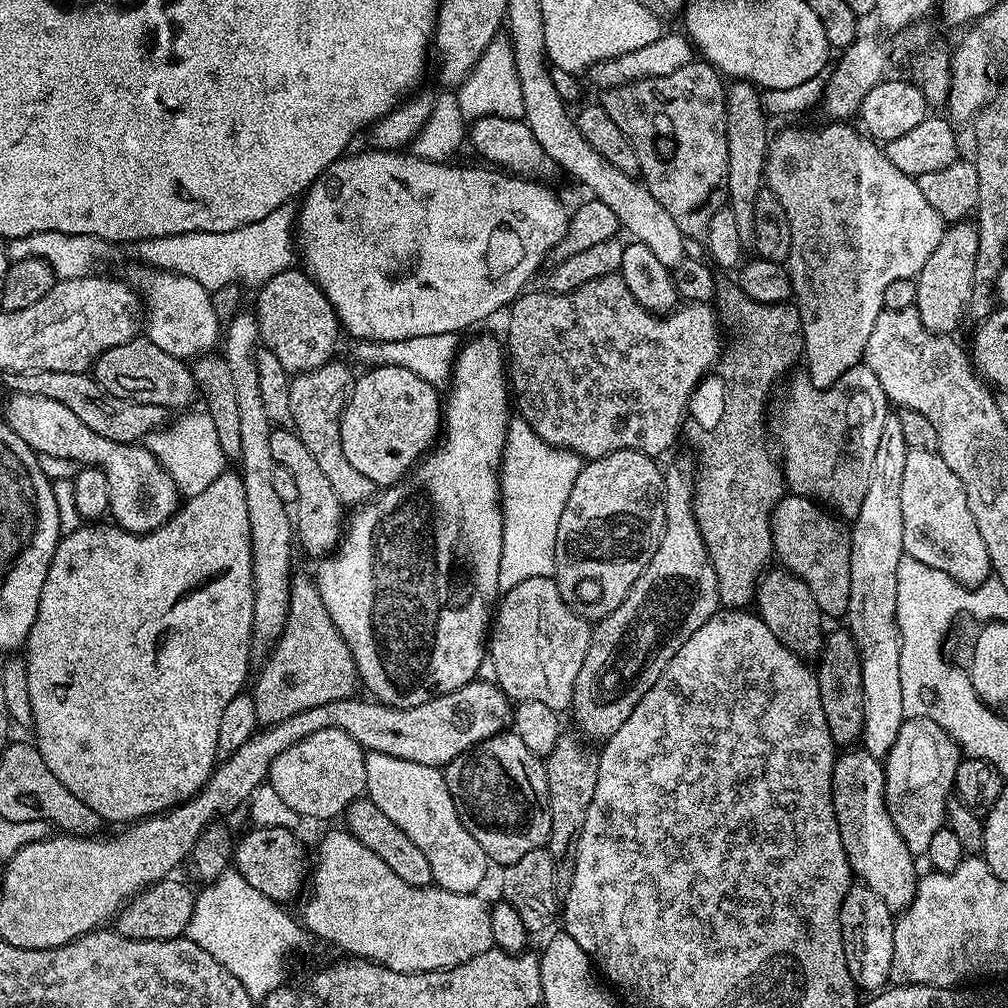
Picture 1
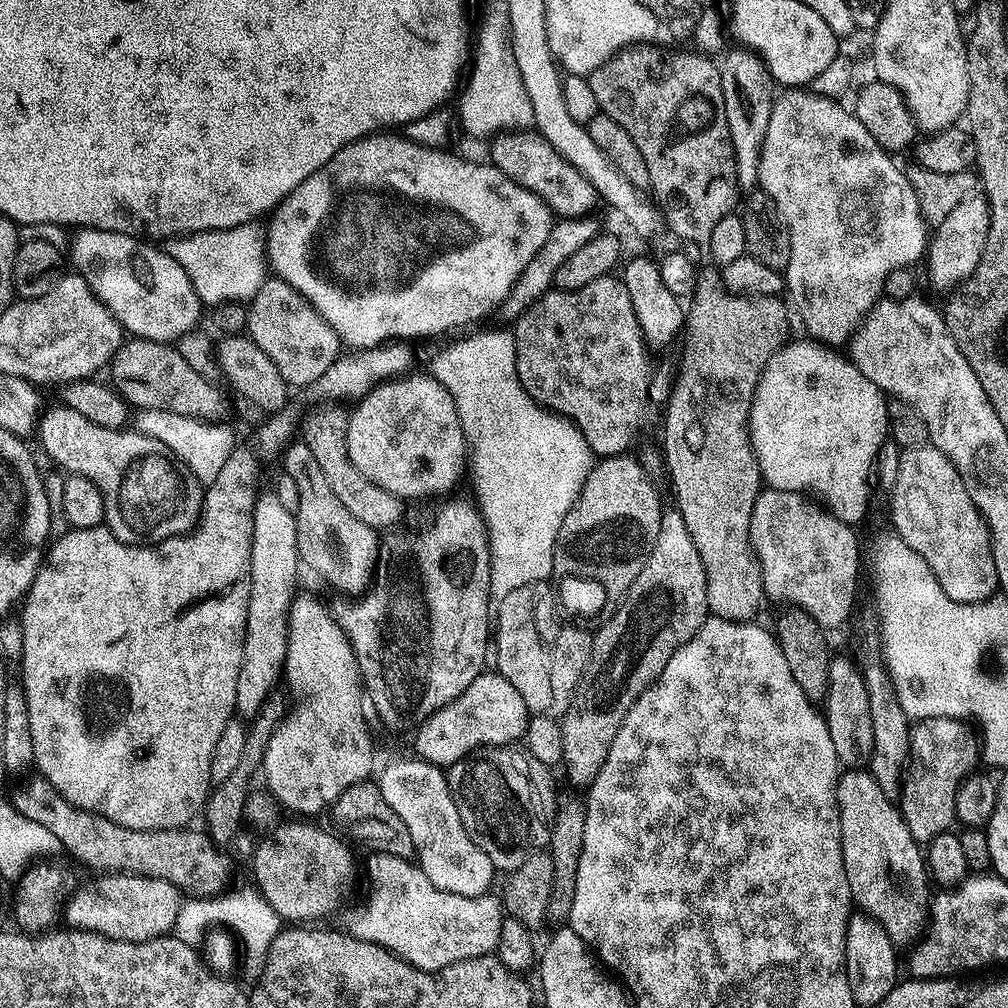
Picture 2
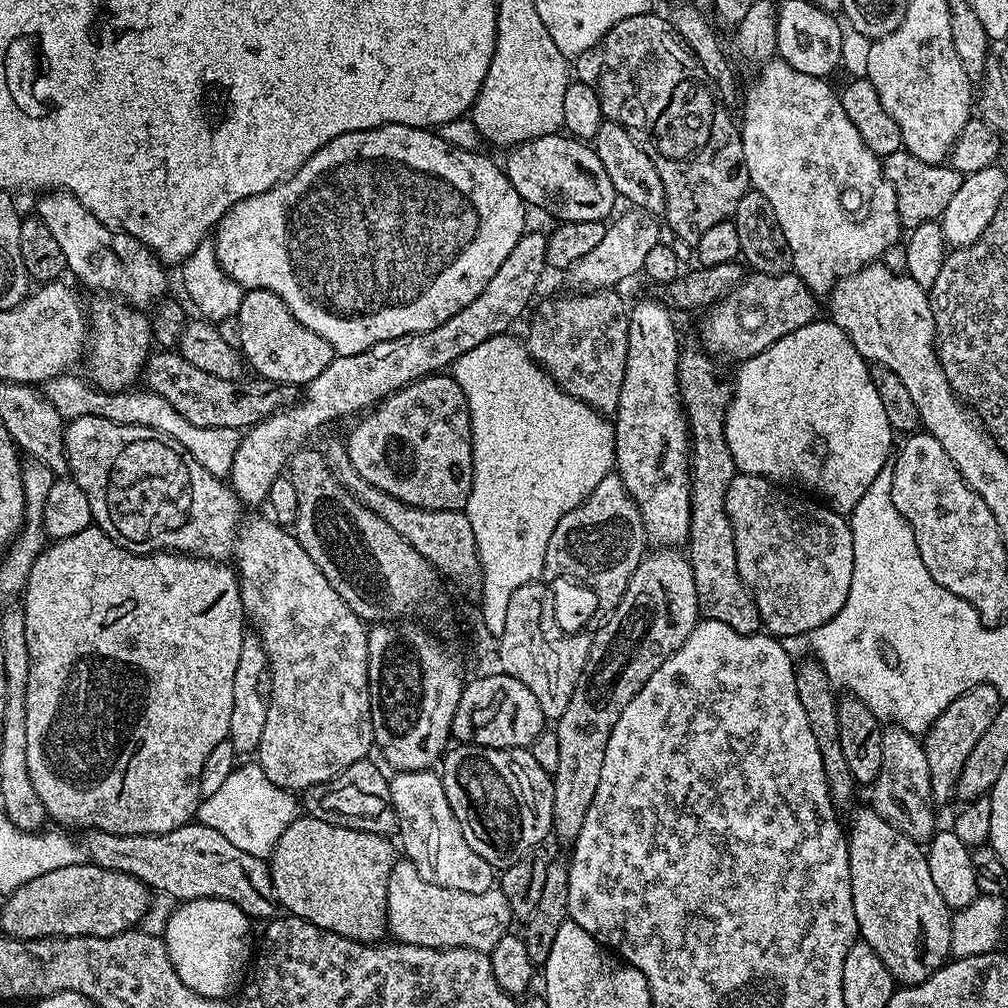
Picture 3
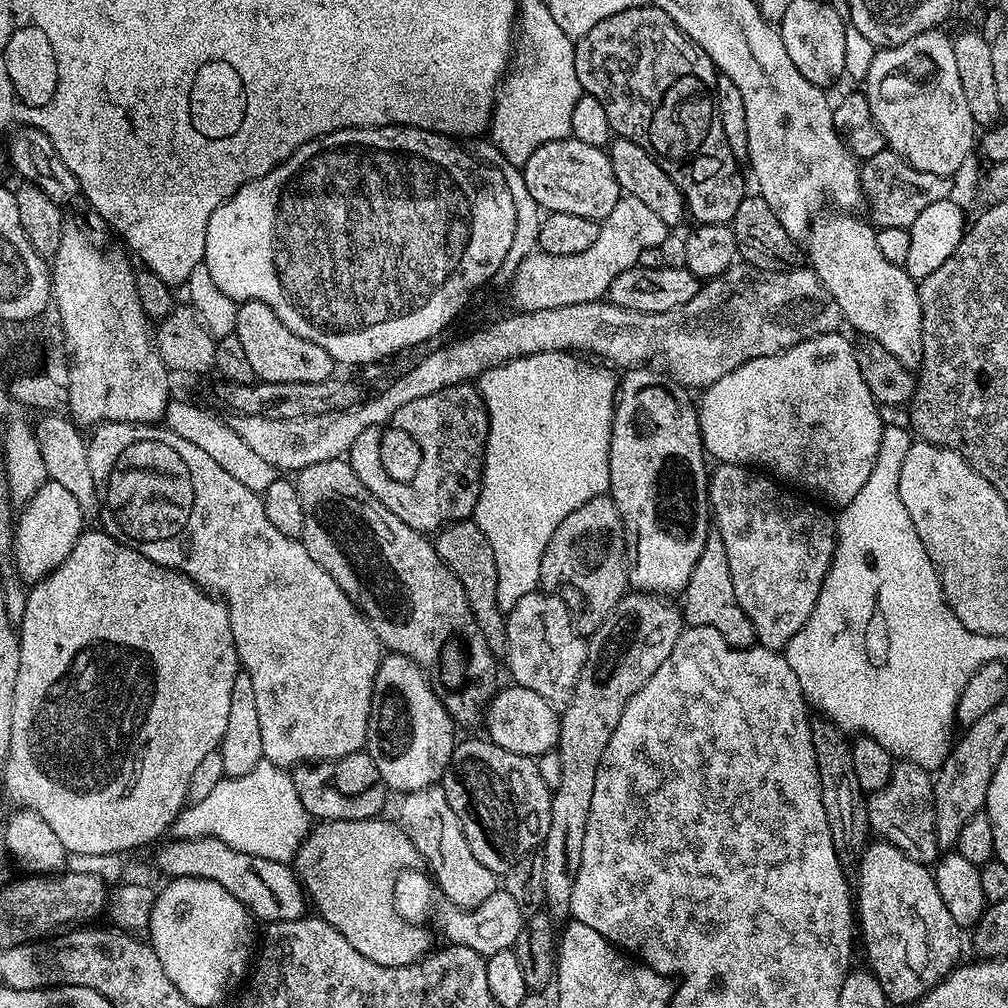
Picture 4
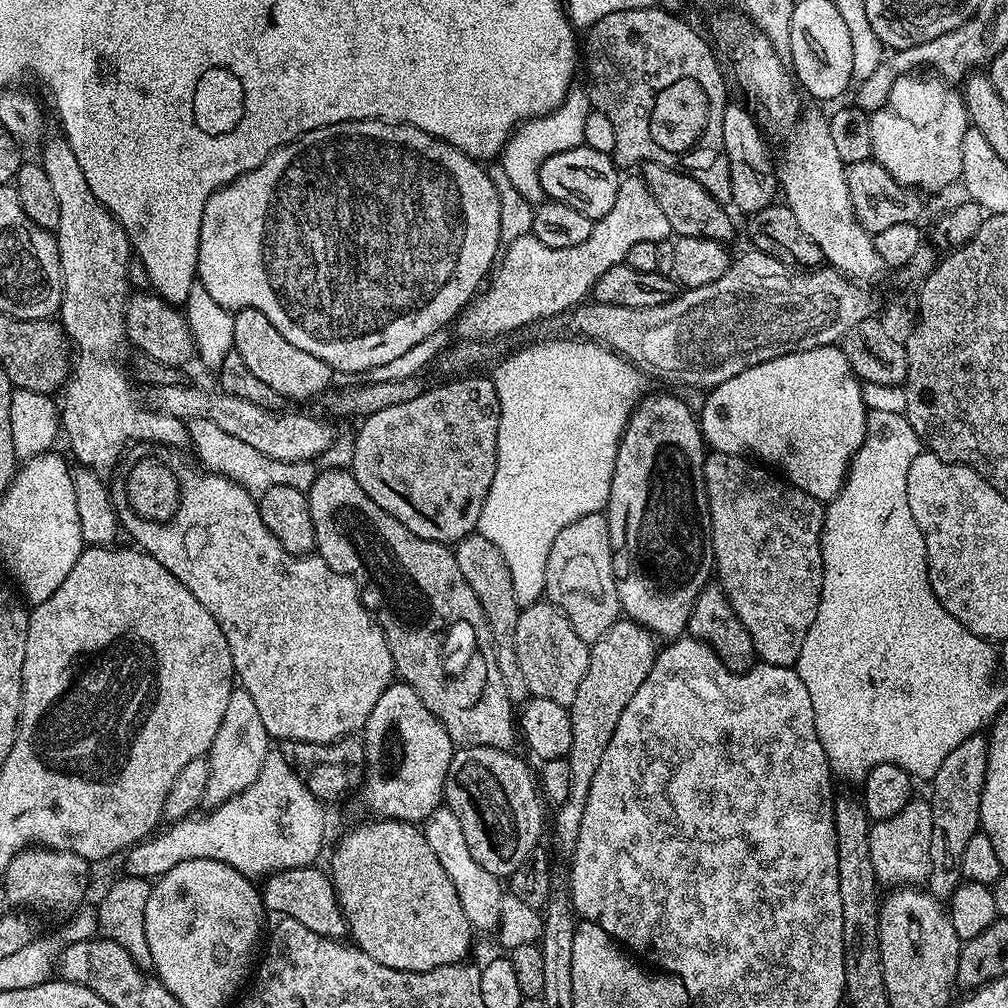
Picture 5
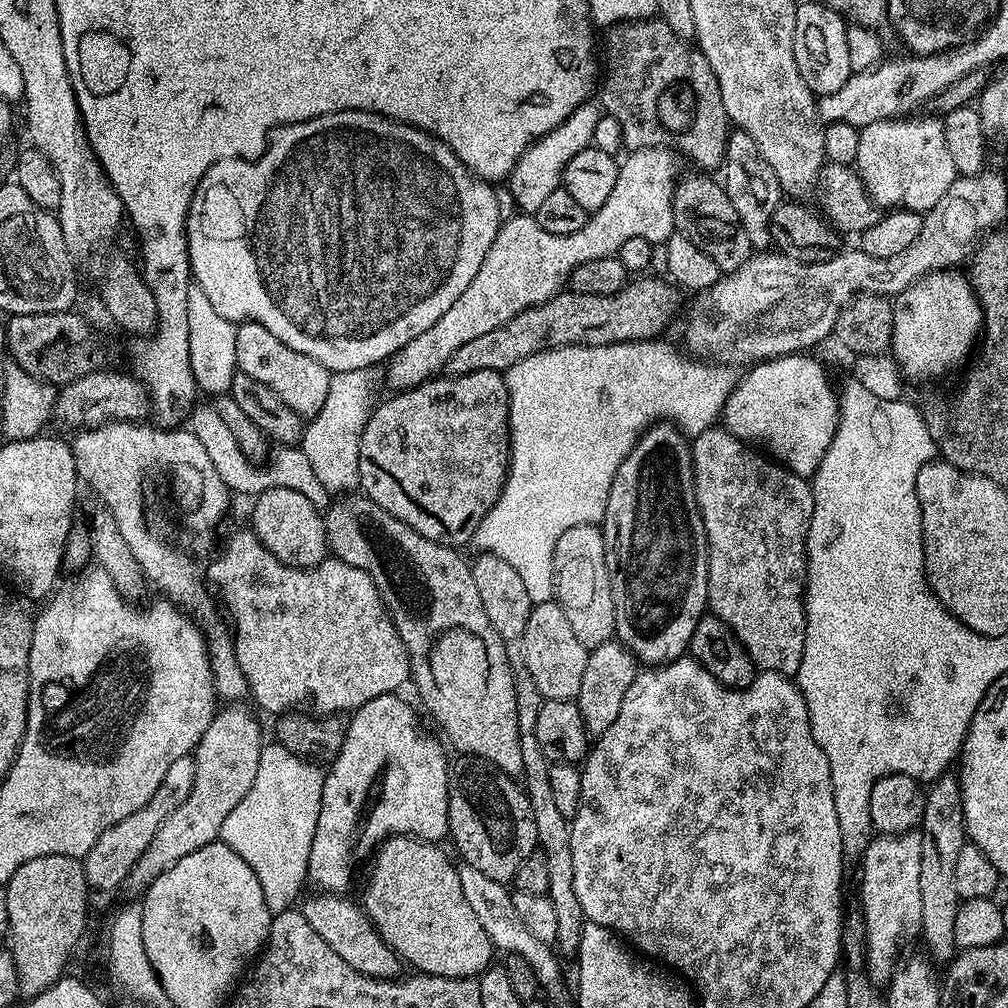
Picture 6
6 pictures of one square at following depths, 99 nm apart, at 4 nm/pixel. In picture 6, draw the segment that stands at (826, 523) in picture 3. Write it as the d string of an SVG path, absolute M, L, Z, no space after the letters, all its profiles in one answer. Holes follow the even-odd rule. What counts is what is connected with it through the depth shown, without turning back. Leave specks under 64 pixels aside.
M713 426L702 430L702 434L691 437L692 446L692 473L694 474L694 490L698 510L702 514L702 522L706 530L708 543L708 608L711 615L717 616L742 642L746 654L750 654L760 672L777 672L792 678L802 666L802 650L806 646L806 614L804 613L804 590L808 583L808 555L806 554L806 534L810 530L810 518L814 518L814 494L811 483L805 477L794 474L789 468L769 458L767 455L759 456L755 447L749 446L745 441L737 440L727 428Z

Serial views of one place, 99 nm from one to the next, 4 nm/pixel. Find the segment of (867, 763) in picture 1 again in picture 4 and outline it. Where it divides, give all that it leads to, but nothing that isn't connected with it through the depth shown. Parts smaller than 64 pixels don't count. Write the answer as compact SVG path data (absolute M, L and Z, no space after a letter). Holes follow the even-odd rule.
M887 842L869 843L858 862L859 872L860 878L854 882L854 894L858 899L858 932L859 935L860 932L864 935L864 952L868 955L867 967L878 978L882 990L888 996L889 1005L911 1006L916 1000L921 1000L931 988L937 988L953 968L961 963L962 929L958 922L954 922L954 918L950 918L950 910L946 910L942 903L942 894L938 894L933 869L910 858L902 849Z

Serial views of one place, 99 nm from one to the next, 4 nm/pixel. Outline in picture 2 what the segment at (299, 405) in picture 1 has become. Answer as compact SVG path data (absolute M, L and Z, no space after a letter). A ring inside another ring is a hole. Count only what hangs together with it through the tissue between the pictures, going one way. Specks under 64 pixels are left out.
M320 406L317 412L310 413L305 420L303 417L302 443L310 446L310 450L314 453L314 462L318 462L322 475L330 485L330 490L334 490L342 506L350 510L350 514L354 514L358 522L366 522L366 526L377 530L392 528L404 516L405 501L399 496L382 490L382 486L374 486L374 482L370 482L370 478L363 476L354 466L354 462L350 462L350 450L346 446L349 413L343 412L340 408L343 407Z

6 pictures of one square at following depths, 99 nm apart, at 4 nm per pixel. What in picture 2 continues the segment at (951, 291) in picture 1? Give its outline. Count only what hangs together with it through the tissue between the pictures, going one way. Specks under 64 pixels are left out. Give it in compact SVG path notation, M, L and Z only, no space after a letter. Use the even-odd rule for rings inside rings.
M966 196L950 210L942 223L935 225L926 249L928 280L936 288L955 289L978 266L990 230L990 205L987 196Z

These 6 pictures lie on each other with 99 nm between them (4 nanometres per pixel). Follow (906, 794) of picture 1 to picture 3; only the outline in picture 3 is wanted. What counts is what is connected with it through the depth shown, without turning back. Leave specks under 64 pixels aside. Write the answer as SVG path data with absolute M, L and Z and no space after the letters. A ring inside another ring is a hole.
M979 684L963 692L942 714L938 714L927 732L923 733L922 743L926 754L926 766L930 766L930 786L932 799L937 805L950 801L956 794L958 774L962 774L962 766L966 766L966 758L970 758L970 750L978 743L978 738L986 734L990 722L994 722L994 714L998 714L1002 697L989 684Z

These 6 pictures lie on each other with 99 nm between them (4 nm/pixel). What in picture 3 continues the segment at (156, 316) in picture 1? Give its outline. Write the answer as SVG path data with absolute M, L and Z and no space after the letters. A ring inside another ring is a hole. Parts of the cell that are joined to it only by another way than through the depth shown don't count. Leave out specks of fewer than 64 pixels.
M48 190L41 196L44 197L37 202L35 215L44 223L46 230L54 234L62 254L66 254L67 271L73 272L86 287L93 288L96 294L107 294L141 310L151 309L156 301L167 293L164 292L168 288L168 276L164 273L167 271L165 265L157 260L156 253L151 252L144 244L139 244L128 232L123 230L111 232L107 228L109 225L101 217L90 214L90 210L86 210L86 206L82 206L82 202L78 202L78 198L74 198L69 192Z

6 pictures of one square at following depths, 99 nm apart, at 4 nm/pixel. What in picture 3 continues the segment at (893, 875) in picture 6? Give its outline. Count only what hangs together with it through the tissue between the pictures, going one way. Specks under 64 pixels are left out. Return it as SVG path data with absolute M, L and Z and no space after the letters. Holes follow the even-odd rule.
M888 726L882 734L882 770L870 786L870 807L890 826L917 842L927 842L937 831L936 812L930 786L930 766L926 766L923 743L913 733L899 726Z

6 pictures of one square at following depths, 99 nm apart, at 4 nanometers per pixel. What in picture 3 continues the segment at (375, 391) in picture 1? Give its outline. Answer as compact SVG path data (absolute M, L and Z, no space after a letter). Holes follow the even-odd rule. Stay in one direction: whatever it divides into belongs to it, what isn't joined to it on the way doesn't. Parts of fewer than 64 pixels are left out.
M423 376L381 400L364 418L346 436L346 443L354 470L370 486L378 486L378 490L407 504L414 500L408 492L420 492L418 503L424 510L467 509L472 489L472 427L466 394L453 376ZM395 440L412 450L412 472L401 476L388 462L388 447Z

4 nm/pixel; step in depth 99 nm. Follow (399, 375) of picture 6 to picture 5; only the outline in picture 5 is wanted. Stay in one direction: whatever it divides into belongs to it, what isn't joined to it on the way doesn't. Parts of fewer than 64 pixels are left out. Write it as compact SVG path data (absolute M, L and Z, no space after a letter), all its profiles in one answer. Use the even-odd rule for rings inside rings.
M625 175L620 181L618 198L614 198L610 214L593 223L590 238L586 238L586 242L578 242L578 246L555 248L546 246L546 242L529 234L507 245L499 257L498 265L491 273L486 290L481 291L455 321L455 335L460 340L484 340L492 338L488 336L504 336L507 332L516 332L535 320L544 320L547 316L558 315L559 312L567 313L589 299L592 287L598 282L598 278L602 278L602 274L606 274L606 270L610 270L610 266L618 266L627 261L631 248L637 242L667 240L672 235L670 222L666 222L666 214L662 214L658 202L654 202L654 194L650 194L647 184L639 175Z

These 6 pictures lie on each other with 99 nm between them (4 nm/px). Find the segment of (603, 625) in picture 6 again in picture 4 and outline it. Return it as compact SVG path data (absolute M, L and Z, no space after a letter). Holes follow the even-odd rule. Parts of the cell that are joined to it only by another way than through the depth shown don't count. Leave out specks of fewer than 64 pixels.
M611 495L595 496L590 502L578 506L566 514L558 530L554 530L550 546L546 546L546 554L540 559L539 587L560 590L563 584L577 588L584 599L584 621L579 621L578 631L585 638L591 637L629 591L624 523Z

